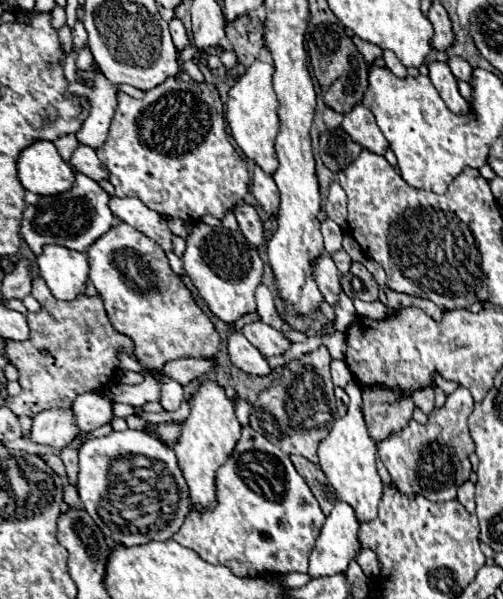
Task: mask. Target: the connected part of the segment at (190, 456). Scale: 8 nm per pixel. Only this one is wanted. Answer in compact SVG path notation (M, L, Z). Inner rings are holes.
M203 382L193 394L193 406L189 418L183 422L181 438L173 446L183 478L189 488L191 508L197 512L207 512L215 506L215 472L229 458L237 440L241 436L241 426L235 416L235 404L215 382Z

